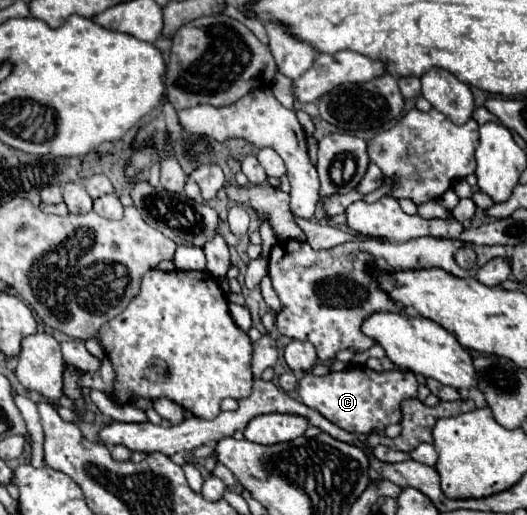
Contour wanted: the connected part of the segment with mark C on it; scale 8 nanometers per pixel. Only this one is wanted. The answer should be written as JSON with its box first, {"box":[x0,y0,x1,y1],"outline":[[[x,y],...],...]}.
{"box":[298,367,418,435],"outline":[[[350,367],[340,373],[328,373],[322,377],[316,377],[312,373],[306,373],[298,383],[298,395],[302,397],[302,403],[322,413],[328,421],[342,427],[344,431],[366,435],[374,429],[386,429],[388,425],[394,425],[400,421],[400,403],[404,399],[416,397],[418,381],[414,373],[402,373],[402,371],[384,371],[376,373],[368,367]]]}

